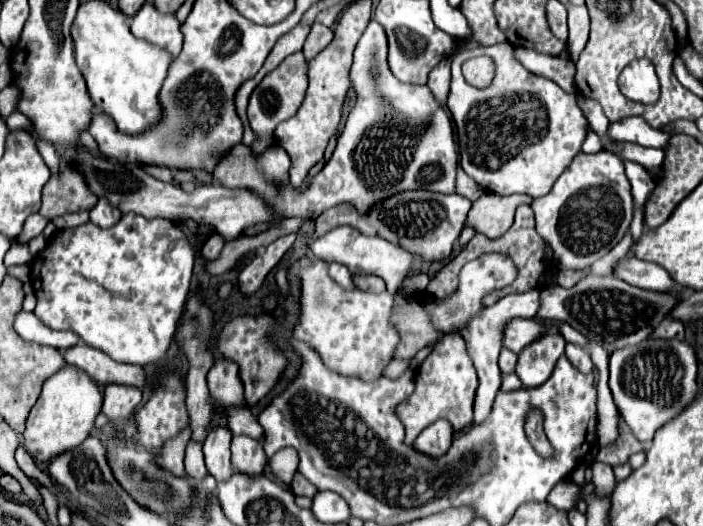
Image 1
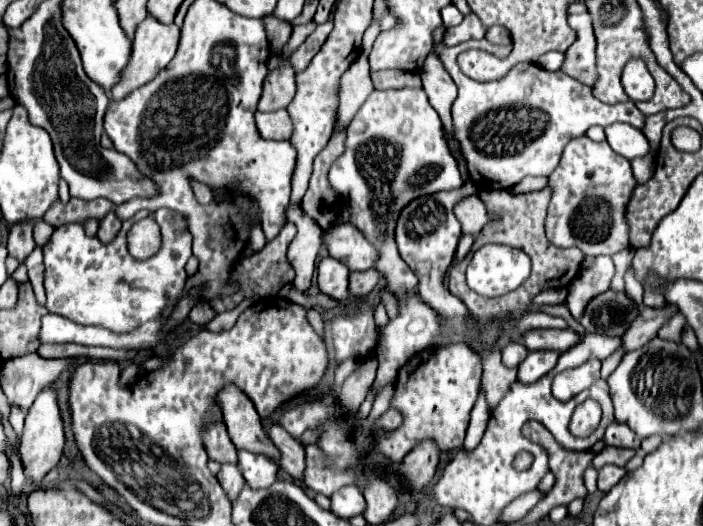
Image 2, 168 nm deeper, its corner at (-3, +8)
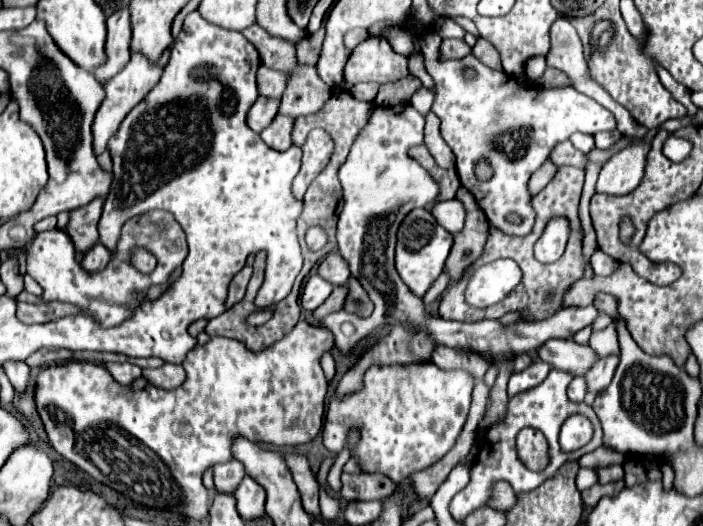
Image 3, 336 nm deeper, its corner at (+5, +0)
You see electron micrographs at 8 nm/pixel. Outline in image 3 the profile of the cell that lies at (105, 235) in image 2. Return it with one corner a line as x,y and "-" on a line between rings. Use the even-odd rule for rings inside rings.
96,244
96,246
92,246
86,254
84,254
84,260
82,260
82,268
86,270
86,272
100,272
100,270
104,270
106,268
106,264
110,262
110,258
112,258
112,254
110,254
110,250
104,246
104,244

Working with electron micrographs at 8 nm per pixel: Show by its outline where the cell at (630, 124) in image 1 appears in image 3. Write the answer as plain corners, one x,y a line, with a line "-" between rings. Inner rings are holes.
426,32
418,38
420,44
420,52
426,58
426,70
428,74
434,78
436,82
436,98
432,104
432,112
438,114
438,118
442,120
442,136
446,140
446,144
452,148
454,156
456,156
456,172
458,178
462,182
462,186
466,190
472,192
472,196
476,198
476,204
484,210
488,222
498,228
500,232
508,234
508,236
526,236
532,232
534,226
534,218
536,212
530,206
532,194
528,192
528,180
532,176
534,170
538,170
542,166
542,162
550,156
552,148
558,142
568,140
570,134
574,132
582,132
582,134
596,134
596,132
604,132
604,130
614,130
616,128
616,120
612,116
612,112
608,112
606,108
602,108
600,104
596,104
592,98
580,94
574,88
558,88
558,90
542,90
536,84
530,84
526,88
518,88
518,82
504,74
504,72
496,72
488,66
484,66
480,60
476,60
472,54
464,60
446,60
440,62
438,60
438,48
440,48
440,36
438,32
-
464,68
472,68
476,72
476,76
472,80
464,78
-
486,158
490,160
492,168
494,168
494,176
486,182
480,182
474,176
474,164
-
516,212
522,216
522,224
510,224
506,222
506,214

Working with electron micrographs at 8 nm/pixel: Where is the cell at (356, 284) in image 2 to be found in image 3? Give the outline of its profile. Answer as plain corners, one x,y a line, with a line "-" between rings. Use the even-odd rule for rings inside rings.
336,286
336,288
332,290
332,294
328,296
328,300
326,300
324,304
320,304
320,308
316,308
316,310
312,312
312,316
314,316
318,322
322,322
328,314
342,310
342,306
344,306
344,296
346,296
346,294
348,294
348,288
346,288
346,286

